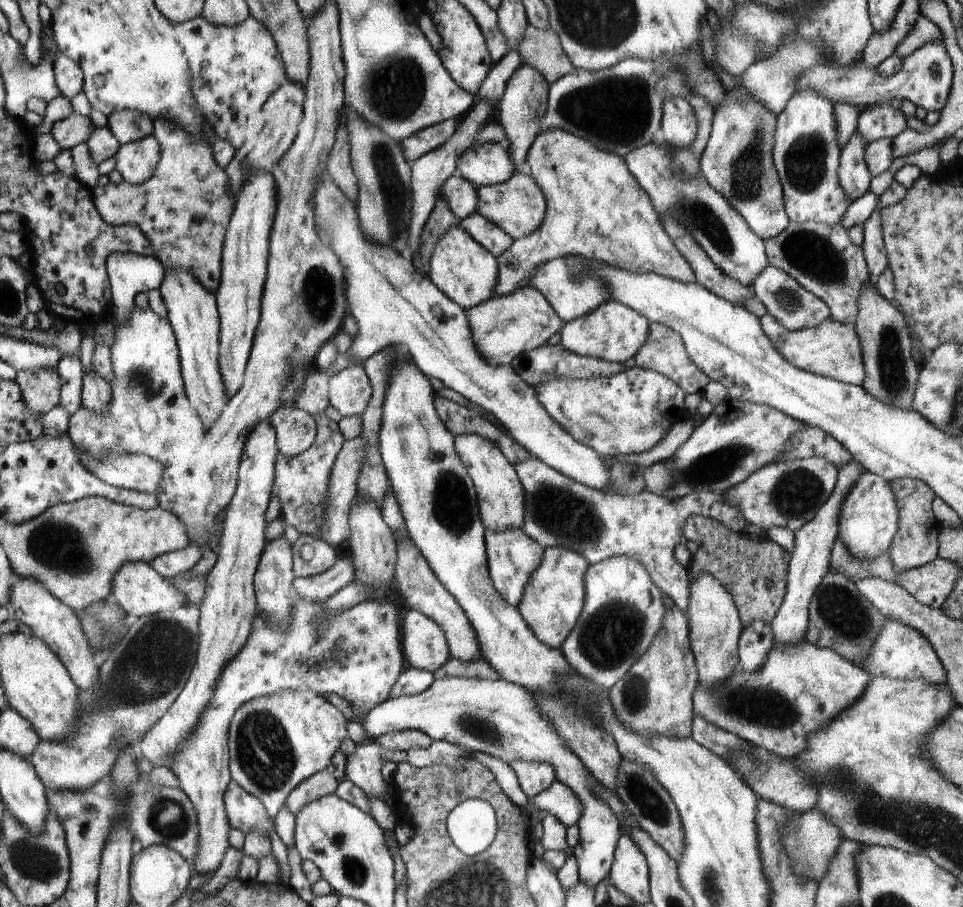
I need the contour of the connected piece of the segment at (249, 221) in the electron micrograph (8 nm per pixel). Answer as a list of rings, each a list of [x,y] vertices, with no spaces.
[[[262,171],[251,173],[236,198],[223,242],[221,279],[215,292],[219,312],[218,368],[228,401],[243,385],[245,368],[259,325],[269,259],[269,236],[277,207],[274,177]]]

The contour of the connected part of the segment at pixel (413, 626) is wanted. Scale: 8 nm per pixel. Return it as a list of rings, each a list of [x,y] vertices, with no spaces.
[[[409,611],[401,631],[401,649],[408,666],[434,672],[451,656],[444,631],[425,614]]]

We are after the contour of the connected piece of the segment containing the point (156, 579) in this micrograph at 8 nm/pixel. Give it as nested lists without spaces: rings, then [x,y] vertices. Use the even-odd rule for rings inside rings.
[[[129,562],[122,565],[115,572],[111,583],[110,594],[132,619],[164,611],[175,611],[180,606],[188,606],[188,603],[185,602],[185,595],[168,579],[160,576],[160,573],[157,573],[149,563]]]

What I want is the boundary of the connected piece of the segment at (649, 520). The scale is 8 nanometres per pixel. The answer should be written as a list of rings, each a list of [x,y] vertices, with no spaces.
[[[536,457],[516,461],[513,467],[525,492],[525,515],[521,529],[533,541],[542,548],[564,547],[580,553],[590,565],[622,555],[633,558],[644,566],[656,588],[673,600],[686,618],[689,571],[674,557],[674,547],[679,541],[686,519],[702,515],[737,533],[742,532],[748,524],[737,506],[731,507],[727,503],[724,494],[694,491],[676,501],[646,490],[636,496],[619,495],[581,485]]]

